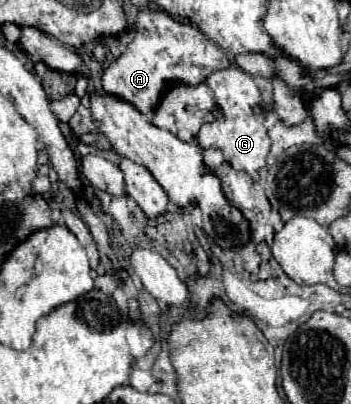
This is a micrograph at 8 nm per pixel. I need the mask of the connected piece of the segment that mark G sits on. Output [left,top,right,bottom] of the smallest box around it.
[196,65,270,171]

